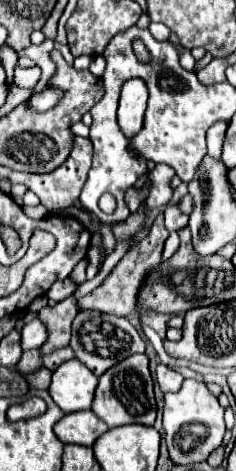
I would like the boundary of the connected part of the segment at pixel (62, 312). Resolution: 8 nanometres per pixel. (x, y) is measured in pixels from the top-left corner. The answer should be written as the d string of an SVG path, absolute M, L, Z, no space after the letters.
M67 297L55 305L47 305L39 311L39 319L45 323L47 327L47 343L43 343L41 355L49 355L61 347L67 347L69 337L71 337L71 323L77 315L77 301L73 297Z

